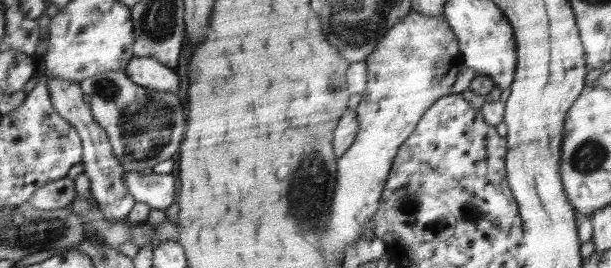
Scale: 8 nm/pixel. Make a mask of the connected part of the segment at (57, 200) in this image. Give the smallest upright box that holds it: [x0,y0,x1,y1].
[31,176,77,209]

